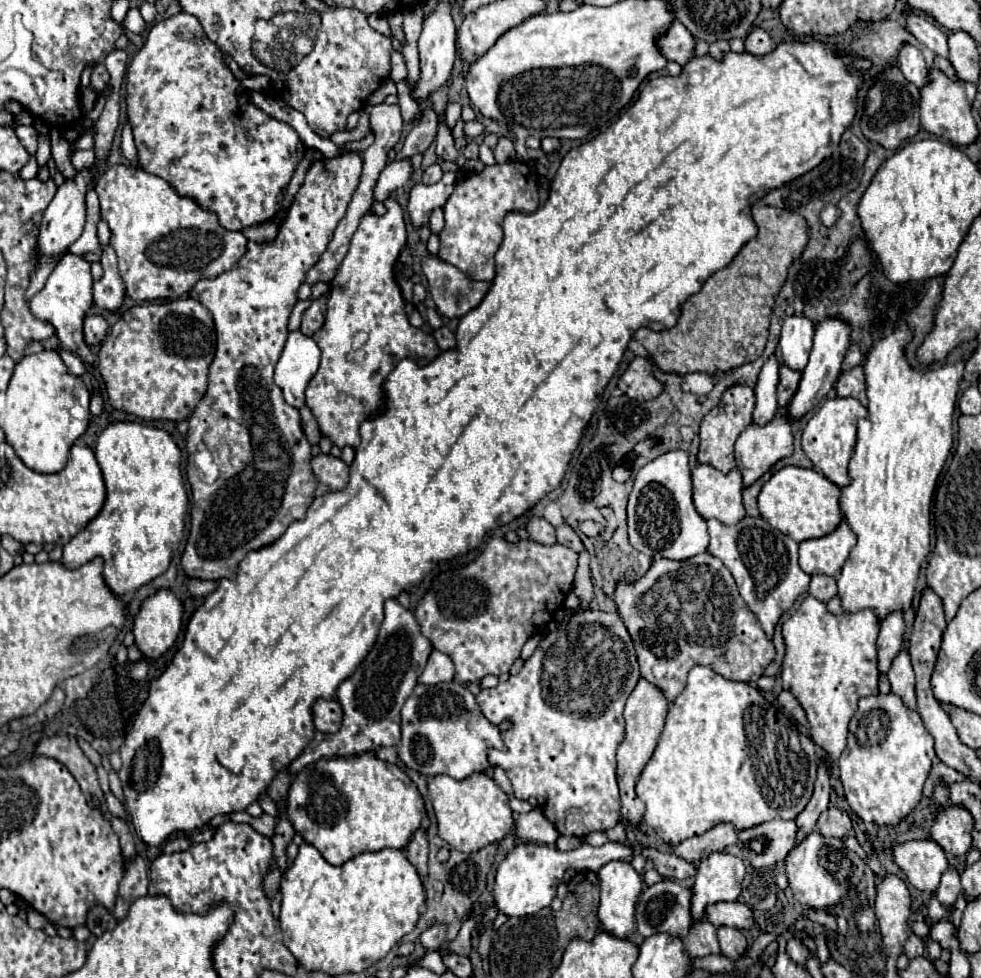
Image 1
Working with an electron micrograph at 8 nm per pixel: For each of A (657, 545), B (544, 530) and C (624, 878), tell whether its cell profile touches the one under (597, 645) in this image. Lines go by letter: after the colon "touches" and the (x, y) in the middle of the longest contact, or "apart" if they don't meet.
A: apart
B: apart
C: apart

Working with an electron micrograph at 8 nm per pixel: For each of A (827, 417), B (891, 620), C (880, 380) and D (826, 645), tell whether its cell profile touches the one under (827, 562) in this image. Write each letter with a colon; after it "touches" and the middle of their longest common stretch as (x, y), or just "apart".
A: apart
B: apart
C: touches (852, 547)
D: apart

